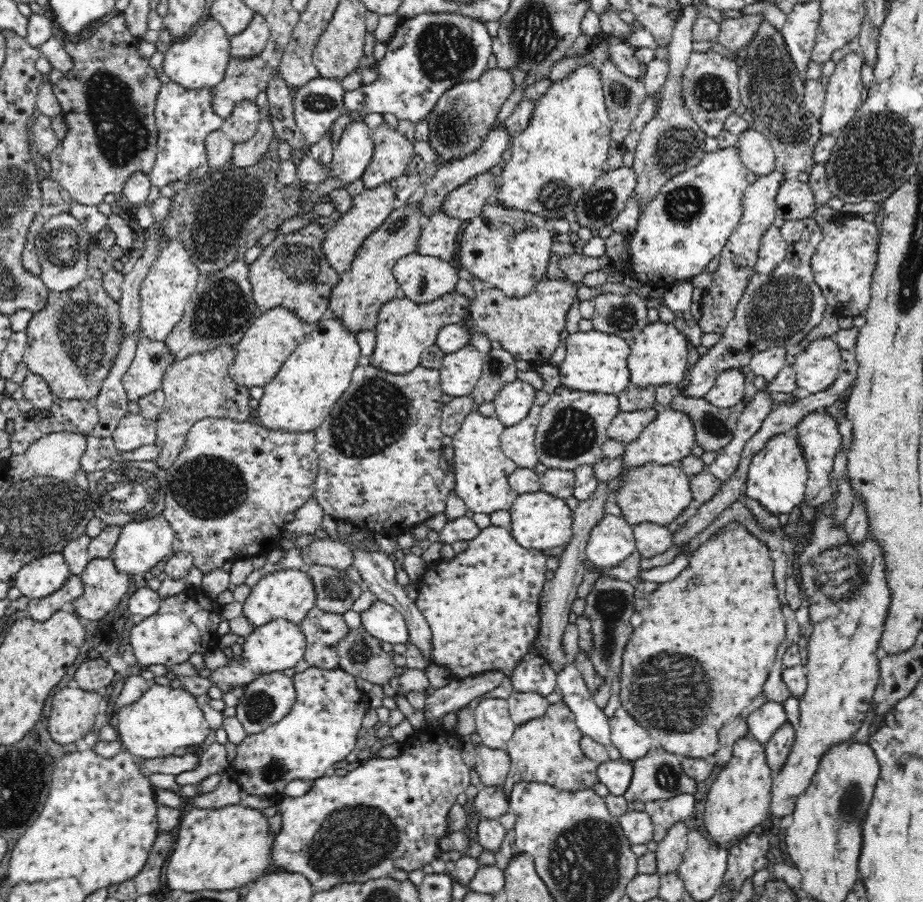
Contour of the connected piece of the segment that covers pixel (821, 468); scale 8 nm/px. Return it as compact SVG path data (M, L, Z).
M825 410L806 414L793 433L797 435L807 460L805 498L809 500L824 486L830 485L830 472L843 436L840 435L839 424Z

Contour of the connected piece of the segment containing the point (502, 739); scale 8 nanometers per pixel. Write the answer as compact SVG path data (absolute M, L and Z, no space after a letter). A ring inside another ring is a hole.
M482 699L476 706L474 716L481 742L490 748L504 749L516 729L506 699Z

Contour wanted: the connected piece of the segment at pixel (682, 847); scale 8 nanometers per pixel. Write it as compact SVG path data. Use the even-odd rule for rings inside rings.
M678 820L676 824L670 826L670 830L658 842L655 850L658 874L677 872L686 852L688 831L684 820Z

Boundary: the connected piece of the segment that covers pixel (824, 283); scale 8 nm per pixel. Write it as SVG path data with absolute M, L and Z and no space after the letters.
M838 212L836 216L820 226L822 240L811 258L814 280L831 308L841 309L845 315L858 316L867 310L872 298L872 281L878 262L879 226L862 217Z

